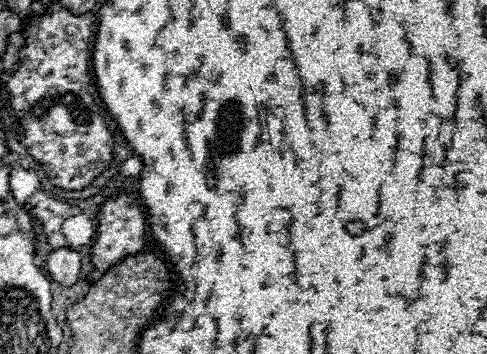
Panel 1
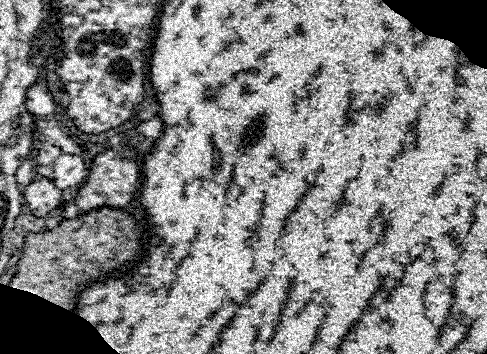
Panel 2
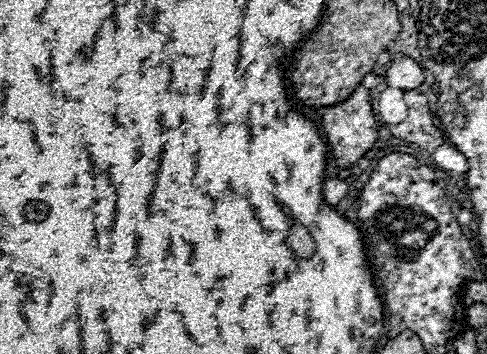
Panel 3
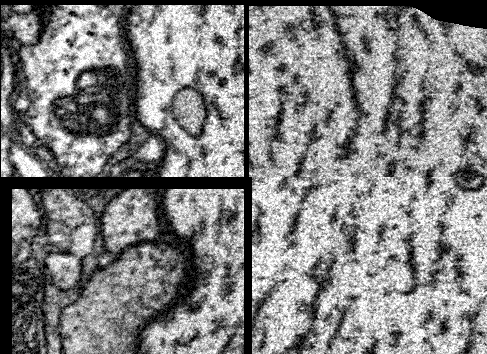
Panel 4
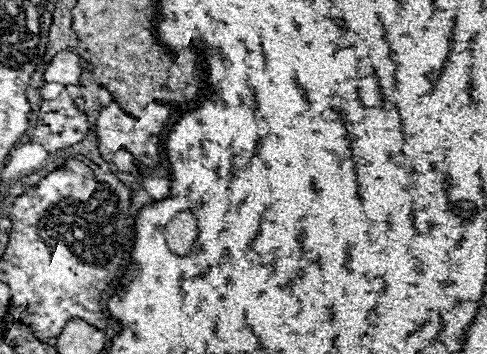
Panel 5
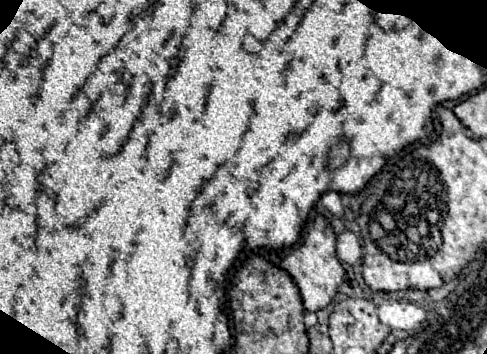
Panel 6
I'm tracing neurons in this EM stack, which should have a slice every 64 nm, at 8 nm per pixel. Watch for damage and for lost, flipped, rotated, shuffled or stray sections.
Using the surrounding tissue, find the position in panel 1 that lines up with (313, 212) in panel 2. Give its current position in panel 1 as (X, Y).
(325, 190)

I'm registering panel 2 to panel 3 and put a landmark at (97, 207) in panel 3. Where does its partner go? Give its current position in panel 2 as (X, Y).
(375, 219)

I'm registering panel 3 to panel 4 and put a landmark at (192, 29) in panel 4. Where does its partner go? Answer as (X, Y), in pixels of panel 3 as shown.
(313, 324)

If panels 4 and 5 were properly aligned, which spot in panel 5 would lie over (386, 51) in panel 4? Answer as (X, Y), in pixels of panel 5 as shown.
(361, 322)

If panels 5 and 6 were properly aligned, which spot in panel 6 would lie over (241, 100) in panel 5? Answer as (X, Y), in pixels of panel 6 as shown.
(215, 238)

